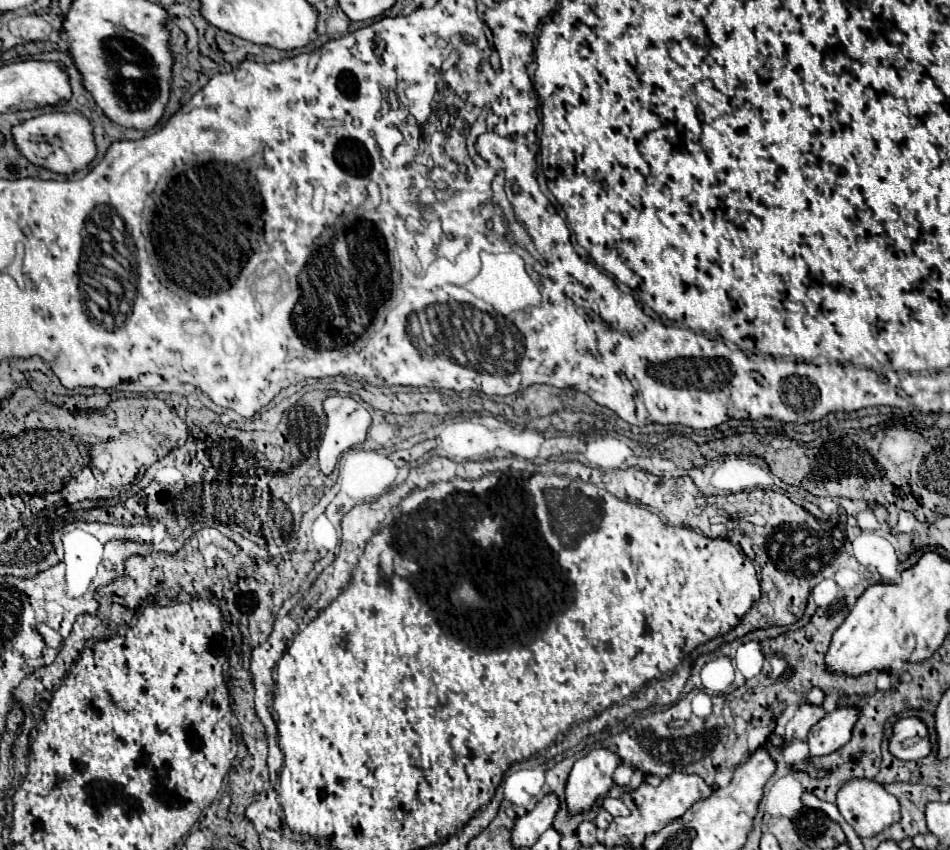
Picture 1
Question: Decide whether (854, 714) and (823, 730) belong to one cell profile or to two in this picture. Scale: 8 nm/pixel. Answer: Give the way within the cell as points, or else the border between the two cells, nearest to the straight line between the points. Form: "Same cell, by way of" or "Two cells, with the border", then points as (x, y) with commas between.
Same cell, by way of (838, 731)

